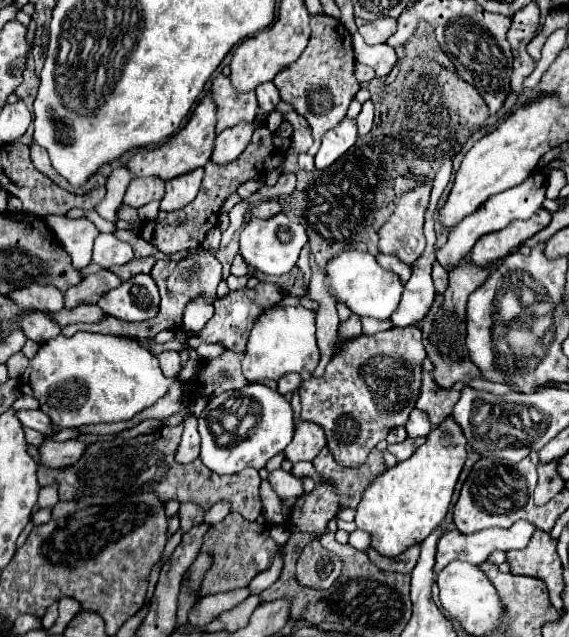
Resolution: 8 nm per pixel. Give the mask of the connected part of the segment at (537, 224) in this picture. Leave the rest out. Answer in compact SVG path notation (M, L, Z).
M540 207L530 219L512 221L512 225L496 231L496 233L488 233L488 235L480 237L480 241L472 247L470 261L474 261L480 267L500 261L512 249L522 245L526 239L530 239L532 235L542 231L550 223L550 219L552 219L552 213L544 207Z

